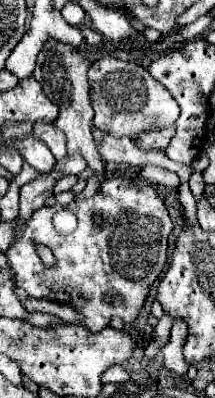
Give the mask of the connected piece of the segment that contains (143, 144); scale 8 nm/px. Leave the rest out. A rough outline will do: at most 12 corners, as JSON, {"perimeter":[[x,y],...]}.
{"perimeter":[[176,125],[144,131],[134,141],[138,149],[164,153]]}

